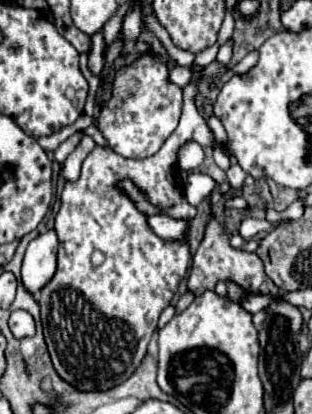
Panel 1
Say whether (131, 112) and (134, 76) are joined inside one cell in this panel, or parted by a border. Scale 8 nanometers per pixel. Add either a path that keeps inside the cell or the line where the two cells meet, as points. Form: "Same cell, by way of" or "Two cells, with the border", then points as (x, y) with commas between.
Same cell, by way of (148, 93)

